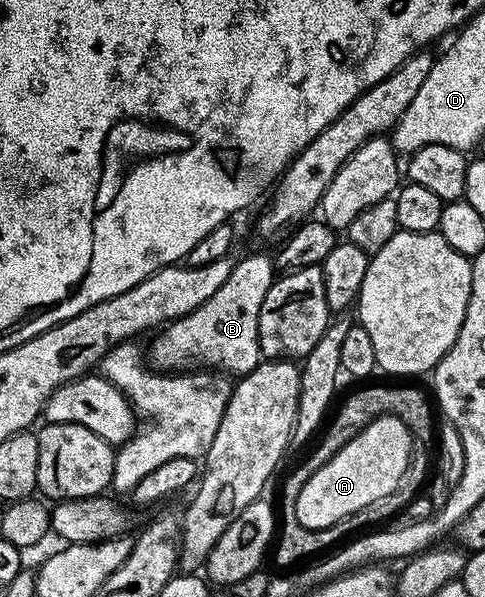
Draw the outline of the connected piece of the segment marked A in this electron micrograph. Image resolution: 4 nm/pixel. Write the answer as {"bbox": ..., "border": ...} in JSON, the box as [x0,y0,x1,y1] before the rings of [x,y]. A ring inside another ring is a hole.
{"bbox":[296,414,414,530],"border":[[[386,414],[367,424],[357,436],[346,442],[346,446],[342,446],[342,450],[338,450],[338,454],[334,454],[334,458],[330,458],[330,462],[326,462],[326,466],[322,466],[312,475],[306,486],[302,486],[302,494],[298,494],[296,503],[298,522],[302,522],[302,526],[310,530],[322,530],[347,521],[347,516],[352,516],[363,508],[371,509],[378,502],[378,498],[386,498],[386,494],[390,494],[390,490],[394,490],[394,486],[398,486],[398,482],[409,475],[408,463],[412,460],[412,444],[414,445],[412,433],[397,416]]]}

